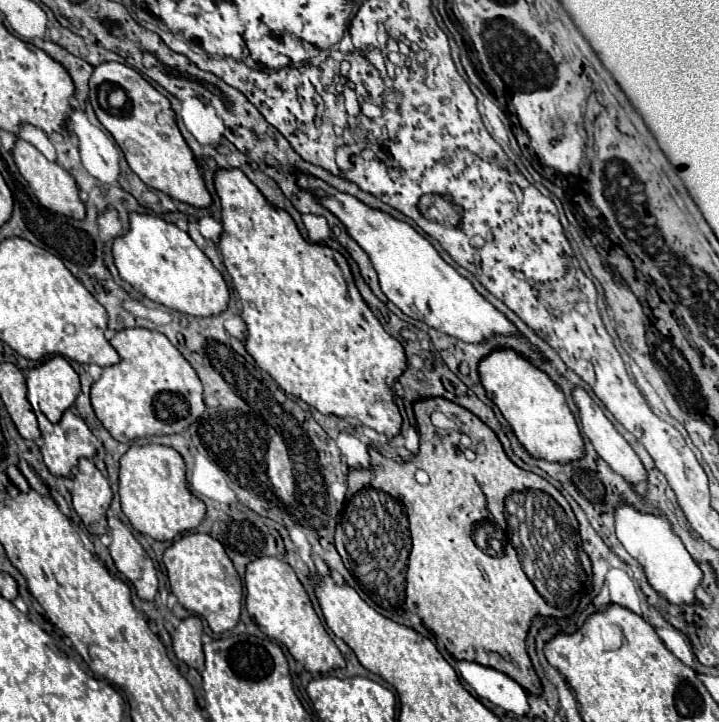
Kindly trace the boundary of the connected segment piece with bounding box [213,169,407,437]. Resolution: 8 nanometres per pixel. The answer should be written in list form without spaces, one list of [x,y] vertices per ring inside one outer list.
[[[217,169],[215,171],[215,177],[213,177],[213,183],[215,183],[215,191],[217,191],[219,199],[221,199],[221,225],[223,225],[223,233],[219,237],[219,251],[221,251],[223,265],[227,269],[229,277],[231,277],[231,283],[233,283],[237,295],[239,295],[239,301],[241,301],[241,317],[243,317],[245,327],[247,327],[243,345],[245,345],[247,353],[255,359],[257,367],[261,367],[263,371],[267,371],[285,393],[299,397],[301,401],[305,401],[309,407],[315,407],[323,415],[355,417],[363,425],[375,429],[377,433],[381,433],[385,437],[395,437],[399,433],[399,429],[401,429],[401,415],[399,415],[397,405],[393,403],[393,393],[389,389],[395,385],[397,377],[407,367],[405,351],[403,351],[401,343],[397,339],[393,339],[383,329],[383,325],[379,323],[379,319],[371,313],[371,309],[367,307],[367,303],[359,295],[359,291],[355,287],[355,281],[353,281],[353,275],[351,275],[351,269],[347,265],[347,259],[339,251],[335,251],[335,249],[331,249],[331,247],[327,247],[323,243],[309,243],[309,241],[305,241],[303,235],[299,233],[293,217],[287,211],[273,207],[263,197],[263,193],[245,177],[245,173],[241,169]]]

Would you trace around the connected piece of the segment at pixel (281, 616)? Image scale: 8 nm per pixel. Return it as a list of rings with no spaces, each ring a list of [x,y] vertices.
[[[259,557],[247,565],[245,573],[245,607],[259,629],[279,645],[285,645],[295,661],[303,663],[309,673],[329,673],[333,669],[345,667],[345,659],[337,649],[331,635],[321,625],[303,585],[295,577],[289,563],[277,557]]]

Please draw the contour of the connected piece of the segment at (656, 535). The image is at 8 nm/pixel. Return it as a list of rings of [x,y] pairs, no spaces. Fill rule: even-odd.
[[[621,499],[615,509],[615,533],[631,557],[635,557],[647,575],[649,585],[673,605],[697,605],[695,589],[703,581],[703,571],[697,567],[681,539],[673,533],[671,523],[661,513],[641,513],[629,501]]]

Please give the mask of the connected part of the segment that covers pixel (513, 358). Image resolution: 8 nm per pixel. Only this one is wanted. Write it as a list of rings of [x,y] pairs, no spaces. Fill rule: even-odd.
[[[493,351],[479,365],[479,375],[487,395],[497,403],[503,417],[511,423],[517,439],[533,457],[569,463],[583,455],[583,441],[571,409],[559,387],[525,357],[515,351]]]

